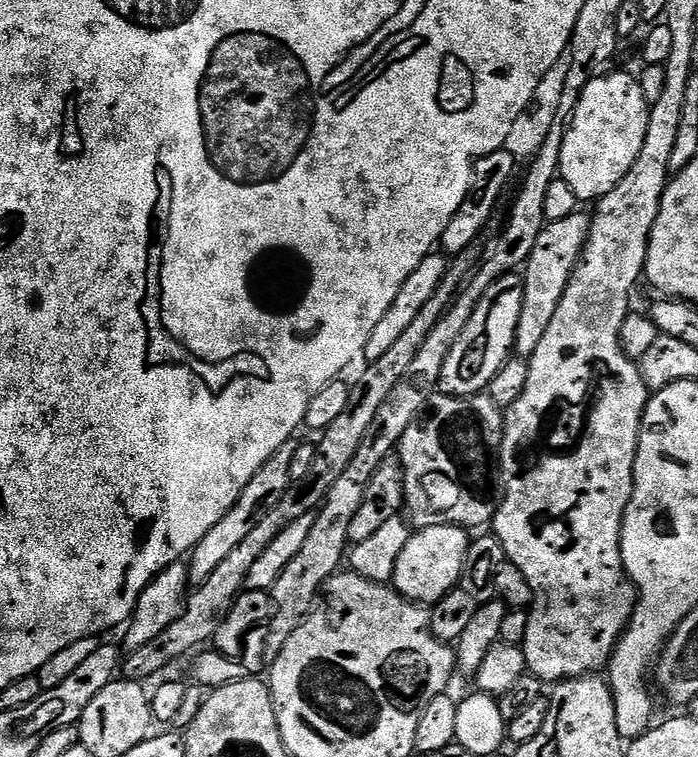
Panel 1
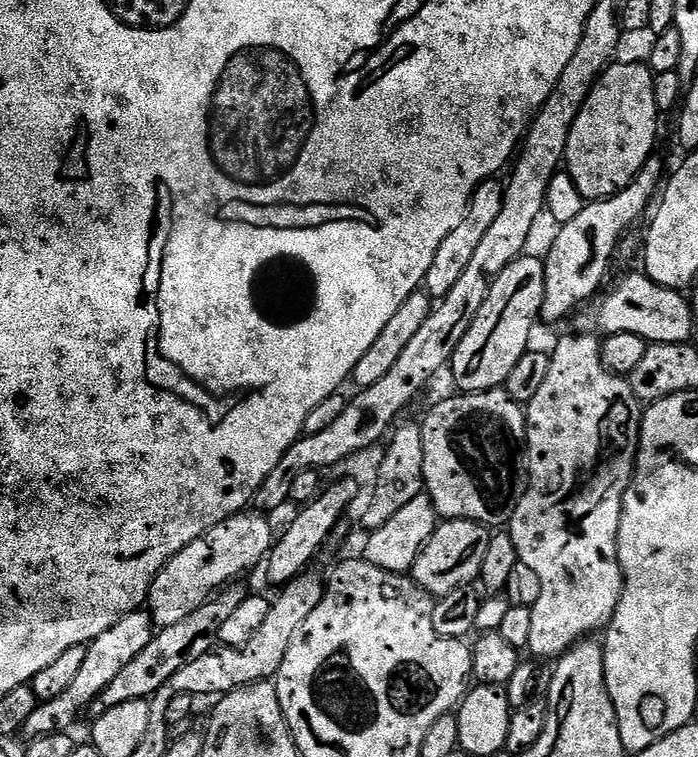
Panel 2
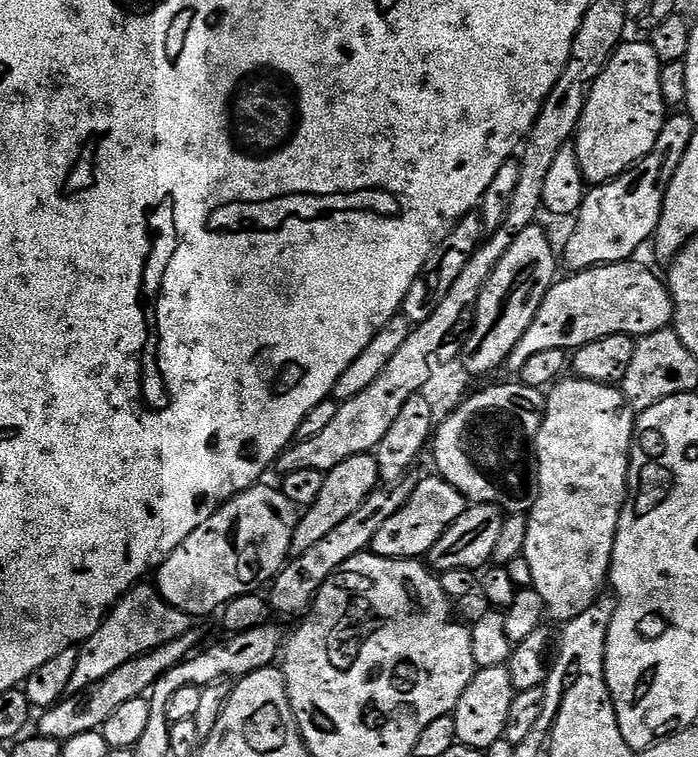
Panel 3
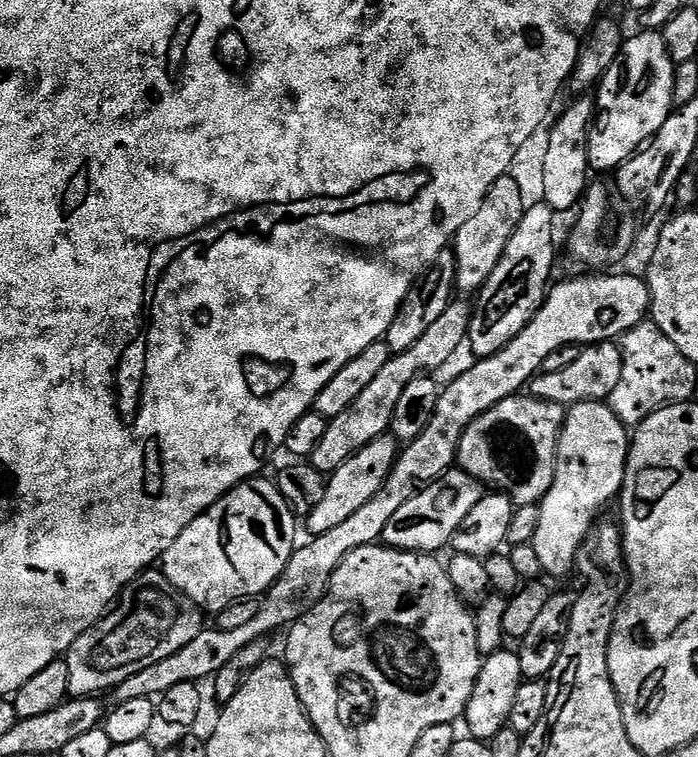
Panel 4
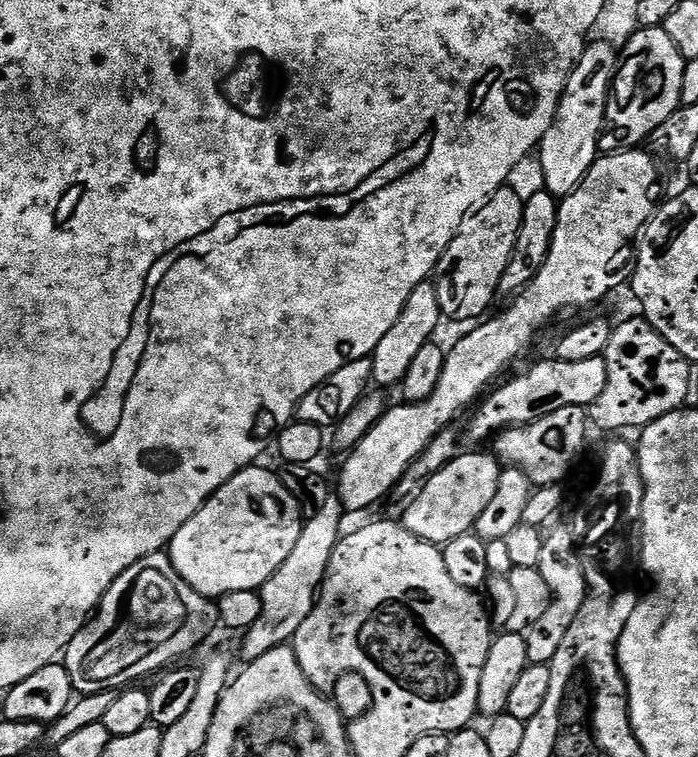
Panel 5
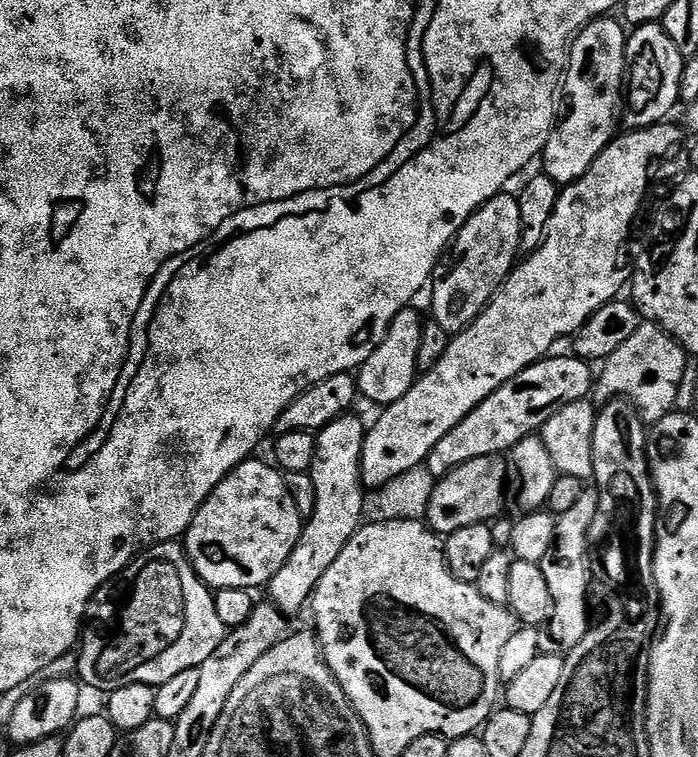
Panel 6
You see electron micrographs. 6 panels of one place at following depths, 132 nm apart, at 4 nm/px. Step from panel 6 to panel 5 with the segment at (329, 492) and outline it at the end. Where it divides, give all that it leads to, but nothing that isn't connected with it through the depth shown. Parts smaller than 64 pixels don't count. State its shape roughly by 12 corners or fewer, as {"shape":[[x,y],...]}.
{"shape":[[344,505],[303,521],[290,558],[259,589],[245,661],[285,647],[310,618]]}

